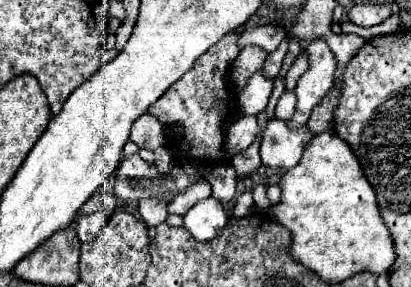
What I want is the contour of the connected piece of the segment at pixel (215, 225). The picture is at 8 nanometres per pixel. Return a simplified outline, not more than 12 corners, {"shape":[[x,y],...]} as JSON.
{"shape":[[214,197],[200,199],[184,227],[194,239],[210,241],[222,233],[228,213]]}

